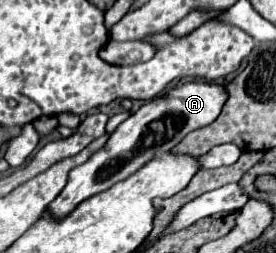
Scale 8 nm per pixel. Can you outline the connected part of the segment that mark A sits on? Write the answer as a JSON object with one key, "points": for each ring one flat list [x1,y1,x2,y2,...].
{"points":[[184,82,182,86,170,88,164,96,150,100,144,104,138,112,134,112,128,120,124,120,116,132,110,136,108,146,100,152,96,152,88,162,76,166,70,172,68,184,62,190,62,194,48,206,48,212,52,218,64,218,68,216,82,200,108,190,112,184,128,178,134,174,134,170,142,168,146,162,150,162,156,156,164,156,170,152,188,132,212,124,224,102,228,100,228,92,220,84,212,82]]}

